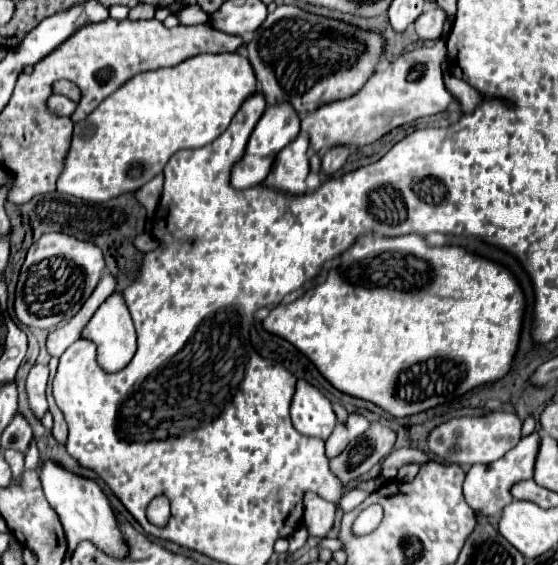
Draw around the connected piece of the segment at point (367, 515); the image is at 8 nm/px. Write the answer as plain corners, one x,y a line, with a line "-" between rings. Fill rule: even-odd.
371,505
362,510
356,518
352,530
356,536
366,535
375,530
383,518
383,509
380,505

